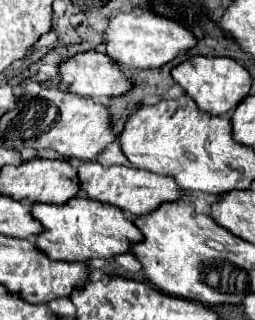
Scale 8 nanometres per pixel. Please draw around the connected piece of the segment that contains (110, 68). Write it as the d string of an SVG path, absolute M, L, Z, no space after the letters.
M80 52L66 58L58 64L58 78L70 94L90 96L94 100L124 94L132 86L118 64L100 52Z

